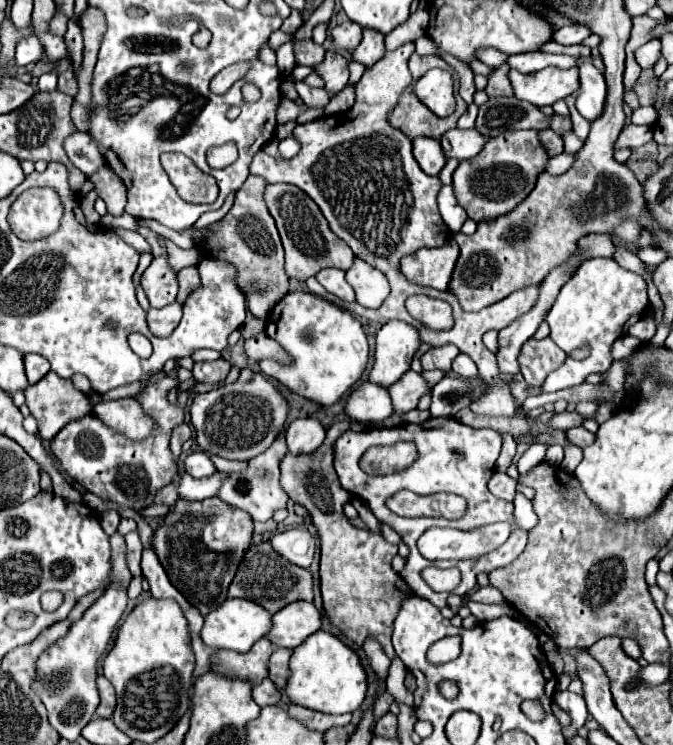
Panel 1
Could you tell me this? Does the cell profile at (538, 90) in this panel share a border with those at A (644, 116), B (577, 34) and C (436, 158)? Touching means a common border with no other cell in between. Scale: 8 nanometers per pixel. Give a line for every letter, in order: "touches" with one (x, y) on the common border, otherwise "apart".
A: apart
B: apart
C: apart

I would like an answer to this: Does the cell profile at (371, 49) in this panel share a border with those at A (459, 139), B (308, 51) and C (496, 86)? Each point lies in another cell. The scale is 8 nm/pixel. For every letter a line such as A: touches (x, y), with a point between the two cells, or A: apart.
A: apart
B: apart
C: apart

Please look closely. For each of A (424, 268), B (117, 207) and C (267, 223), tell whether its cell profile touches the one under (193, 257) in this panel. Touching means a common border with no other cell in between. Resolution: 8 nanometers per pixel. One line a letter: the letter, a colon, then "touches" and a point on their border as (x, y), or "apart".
A: apart
B: apart
C: touches (198, 252)

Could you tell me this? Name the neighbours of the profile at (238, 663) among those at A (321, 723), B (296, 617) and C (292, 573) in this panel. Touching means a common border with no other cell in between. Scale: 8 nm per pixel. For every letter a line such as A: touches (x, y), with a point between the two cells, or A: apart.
A: apart
B: touches (270, 641)
C: apart

